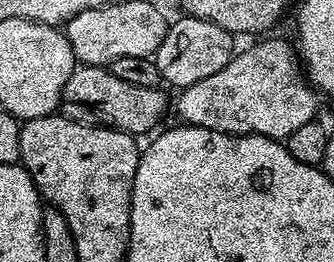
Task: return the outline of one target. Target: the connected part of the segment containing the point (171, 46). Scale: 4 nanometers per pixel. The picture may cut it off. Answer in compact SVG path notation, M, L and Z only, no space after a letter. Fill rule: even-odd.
M180 16L177 22L173 21L169 25L162 44L158 44L154 61L165 83L169 82L170 85L176 86L175 88L183 88L198 84L198 80L206 80L206 76L214 76L214 72L226 68L226 64L234 56L232 42L233 35L218 28L218 24L201 18Z

